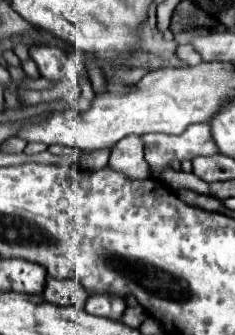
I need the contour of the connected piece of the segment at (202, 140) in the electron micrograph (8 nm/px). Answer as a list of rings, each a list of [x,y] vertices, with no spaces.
[[[191,124],[179,136],[147,134],[143,136],[143,144],[145,160],[151,164],[155,176],[159,176],[171,160],[193,160],[195,156],[211,156],[217,152],[207,124]]]

